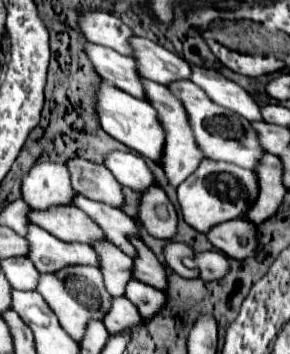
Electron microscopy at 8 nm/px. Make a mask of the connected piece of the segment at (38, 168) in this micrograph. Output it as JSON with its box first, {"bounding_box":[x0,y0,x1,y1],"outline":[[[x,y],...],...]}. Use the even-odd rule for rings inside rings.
{"bounding_box":[22,163,74,209],"outline":[[[36,163],[22,179],[22,199],[36,209],[50,205],[70,205],[74,189],[70,185],[68,169],[62,163]]]}

